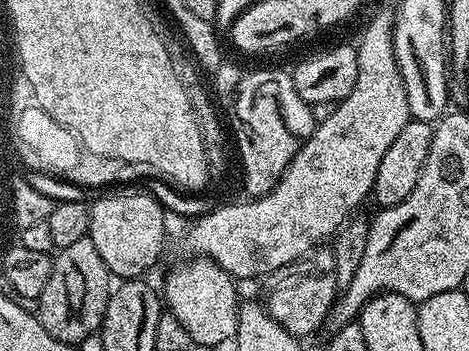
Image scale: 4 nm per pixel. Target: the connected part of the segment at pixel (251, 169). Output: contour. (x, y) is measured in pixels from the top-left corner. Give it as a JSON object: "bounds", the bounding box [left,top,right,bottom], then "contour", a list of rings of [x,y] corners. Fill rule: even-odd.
{"bounds":[235,71,300,196],"contour":[[[255,71],[235,87],[235,139],[243,158],[243,183],[248,196],[268,195],[299,152],[300,136],[291,132],[279,108],[283,91],[291,93],[294,89],[294,78],[283,71]]]}

